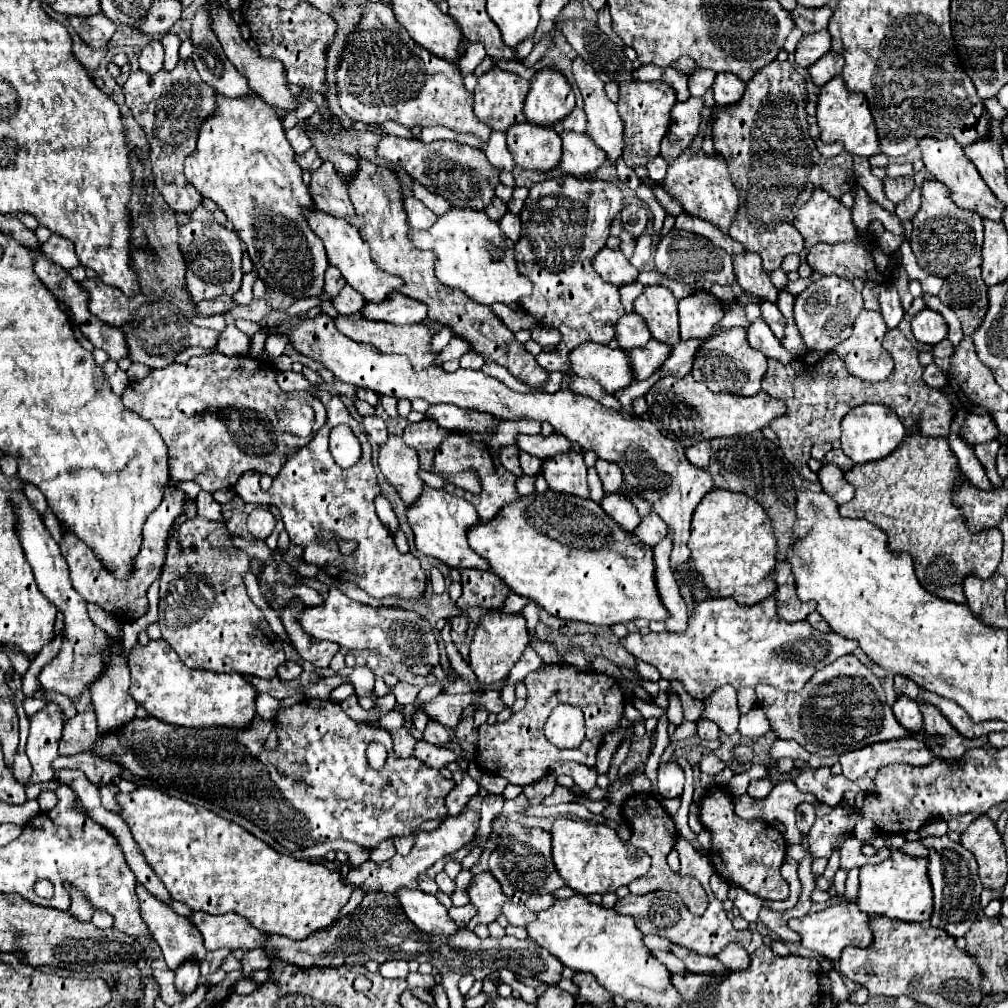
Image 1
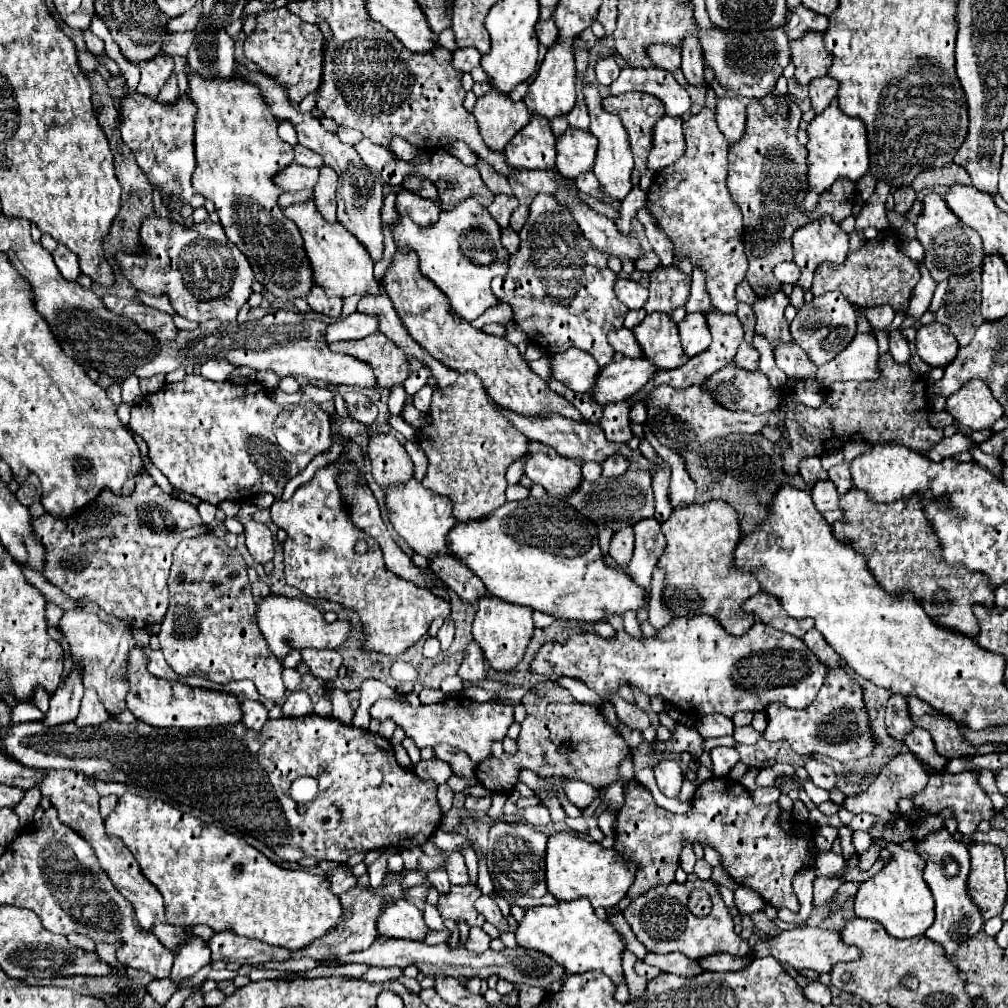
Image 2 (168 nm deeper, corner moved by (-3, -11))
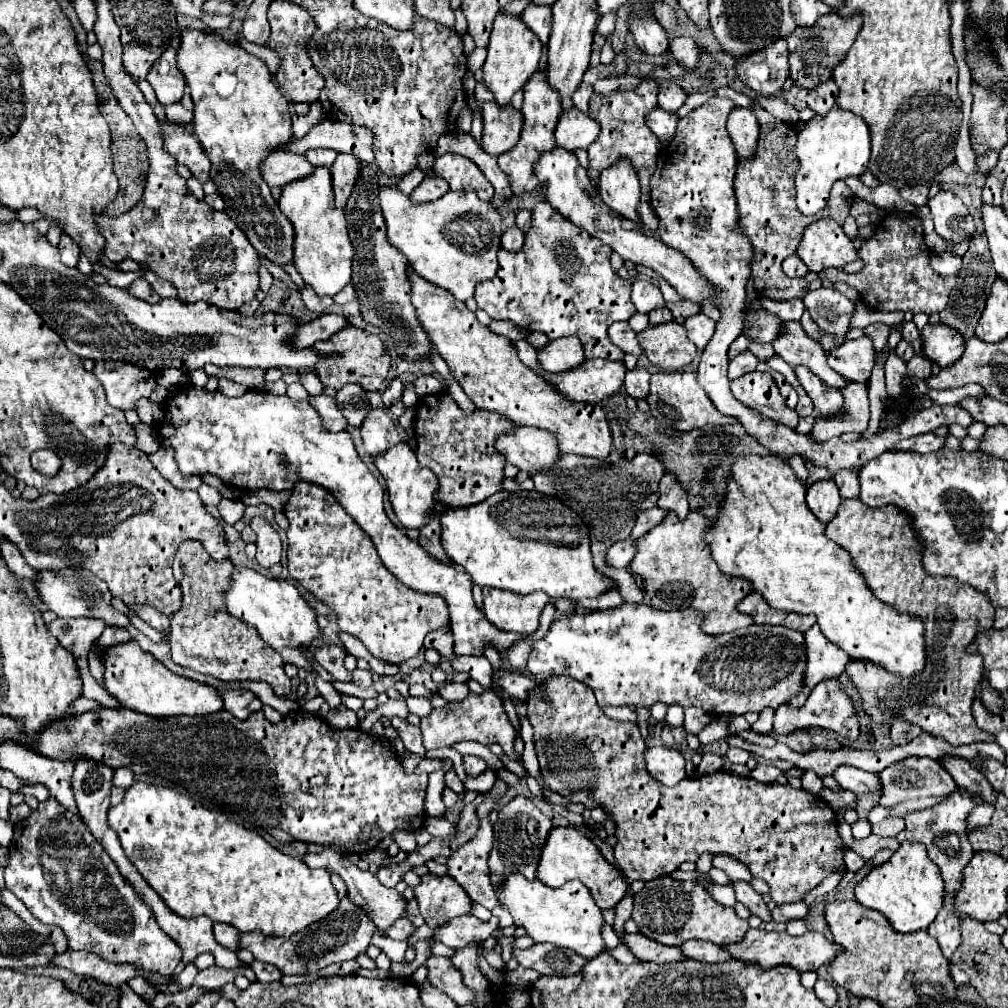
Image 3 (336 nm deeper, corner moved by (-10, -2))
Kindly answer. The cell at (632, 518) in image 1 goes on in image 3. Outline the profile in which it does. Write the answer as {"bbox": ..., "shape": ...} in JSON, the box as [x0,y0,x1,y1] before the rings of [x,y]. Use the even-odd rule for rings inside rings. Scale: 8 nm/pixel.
{"bbox":[607,539,635,569],"shape":[[[625,539],[625,541],[615,543],[615,545],[609,547],[609,551],[607,551],[607,565],[615,567],[615,569],[627,569],[631,559],[633,559],[633,555],[635,555],[633,541]]]}

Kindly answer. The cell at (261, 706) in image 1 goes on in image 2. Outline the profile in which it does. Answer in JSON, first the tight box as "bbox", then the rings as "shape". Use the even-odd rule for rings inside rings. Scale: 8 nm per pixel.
{"bbox":[242,700,268,730],"shape":[[[244,700],[242,702],[242,714],[244,714],[242,722],[250,730],[262,730],[262,726],[268,720],[266,706],[260,704],[260,702],[256,702],[256,700]]]}

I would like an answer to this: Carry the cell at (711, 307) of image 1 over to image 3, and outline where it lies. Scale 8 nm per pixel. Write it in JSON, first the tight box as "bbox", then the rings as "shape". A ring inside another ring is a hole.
{"bbox":[685,313,715,351],"shape":[[[697,313],[685,319],[685,329],[687,329],[687,337],[697,345],[699,351],[703,351],[715,333],[715,321],[709,319],[705,313]]]}

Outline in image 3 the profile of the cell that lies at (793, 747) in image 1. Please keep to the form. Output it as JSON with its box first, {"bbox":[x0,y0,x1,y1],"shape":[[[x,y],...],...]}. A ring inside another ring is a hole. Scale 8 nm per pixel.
{"bbox":[833,765,881,797],"shape":[[[841,765],[835,769],[833,777],[843,789],[849,789],[859,795],[861,793],[875,793],[877,797],[881,797],[881,781],[875,773],[867,773],[863,769],[851,767],[851,765]]]}

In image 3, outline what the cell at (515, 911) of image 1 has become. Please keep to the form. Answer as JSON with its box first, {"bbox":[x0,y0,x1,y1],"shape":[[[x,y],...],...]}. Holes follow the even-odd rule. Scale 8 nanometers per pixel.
{"bbox":[447,799,499,909],"shape":[[[485,799],[479,805],[479,835],[475,835],[471,841],[460,847],[447,861],[449,877],[453,877],[457,883],[461,883],[465,893],[475,903],[481,903],[487,909],[493,909],[495,905],[499,905],[497,895],[493,893],[493,885],[489,881],[489,867],[487,867],[487,851],[493,847],[493,825],[489,819],[491,811],[493,811],[493,803],[489,803],[489,799]]]}

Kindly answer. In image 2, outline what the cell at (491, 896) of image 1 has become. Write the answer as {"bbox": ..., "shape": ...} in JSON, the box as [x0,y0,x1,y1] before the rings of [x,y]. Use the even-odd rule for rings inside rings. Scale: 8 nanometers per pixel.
{"bbox":[438,884,484,928],"shape":[[[466,884],[466,886],[452,886],[448,896],[440,896],[438,902],[438,910],[442,914],[442,918],[464,918],[470,926],[482,928],[484,926],[484,918],[482,914],[478,914],[478,910],[474,910],[474,902],[482,896],[478,886]]]}

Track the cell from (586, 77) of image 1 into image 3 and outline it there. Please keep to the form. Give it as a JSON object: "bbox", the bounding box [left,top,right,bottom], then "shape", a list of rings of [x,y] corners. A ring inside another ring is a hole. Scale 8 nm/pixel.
{"bbox":[599,161,643,225],"shape":[[[617,161],[609,169],[605,169],[601,173],[599,185],[601,185],[599,195],[609,209],[613,209],[625,219],[631,219],[637,225],[643,225],[637,213],[641,197],[639,179],[629,161]]]}

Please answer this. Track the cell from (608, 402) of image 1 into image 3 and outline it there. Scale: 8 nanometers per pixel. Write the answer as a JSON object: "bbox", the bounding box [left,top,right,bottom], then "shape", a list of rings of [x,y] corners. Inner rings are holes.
{"bbox":[513,339,541,371],"shape":[[[525,339],[513,341],[513,345],[515,345],[517,353],[519,353],[519,359],[521,359],[527,367],[531,367],[533,371],[541,371],[541,365],[539,365],[539,361],[537,361],[537,351],[535,351],[533,345],[529,345]]]}

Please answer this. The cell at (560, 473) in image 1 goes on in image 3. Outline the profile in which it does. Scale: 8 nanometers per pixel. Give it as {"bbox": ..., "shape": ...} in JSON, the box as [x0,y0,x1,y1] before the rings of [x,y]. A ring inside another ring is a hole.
{"bbox":[493,425,559,473],"shape":[[[517,425],[509,433],[497,437],[493,447],[497,447],[507,463],[527,473],[551,469],[559,459],[555,435],[537,427]]]}

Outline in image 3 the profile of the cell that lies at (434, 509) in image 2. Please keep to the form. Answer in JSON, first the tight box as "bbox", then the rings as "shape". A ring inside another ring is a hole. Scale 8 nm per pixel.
{"bbox":[373,443,439,529],"shape":[[[407,443],[395,445],[393,449],[387,449],[385,453],[373,457],[373,461],[375,461],[379,473],[385,479],[393,511],[395,511],[395,515],[401,521],[403,527],[421,529],[421,525],[425,525],[431,515],[437,515],[435,491],[439,487],[439,481],[437,481],[437,477],[429,469],[419,465],[415,453],[411,451],[411,447]]]}

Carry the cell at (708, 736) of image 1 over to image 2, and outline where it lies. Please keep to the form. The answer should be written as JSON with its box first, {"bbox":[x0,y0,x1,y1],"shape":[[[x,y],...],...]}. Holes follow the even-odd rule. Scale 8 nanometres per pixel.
{"bbox":[710,748,740,776],"shape":[[[714,748],[710,752],[710,758],[714,762],[714,776],[726,776],[730,768],[740,760],[740,754],[736,748]]]}

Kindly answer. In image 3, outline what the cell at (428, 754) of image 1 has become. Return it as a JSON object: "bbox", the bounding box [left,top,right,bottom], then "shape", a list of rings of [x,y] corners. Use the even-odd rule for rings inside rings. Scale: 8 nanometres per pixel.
{"bbox":[415,759,443,773],"shape":[[[421,759],[421,763],[415,767],[415,773],[433,773],[439,771],[443,765],[439,759]]]}

